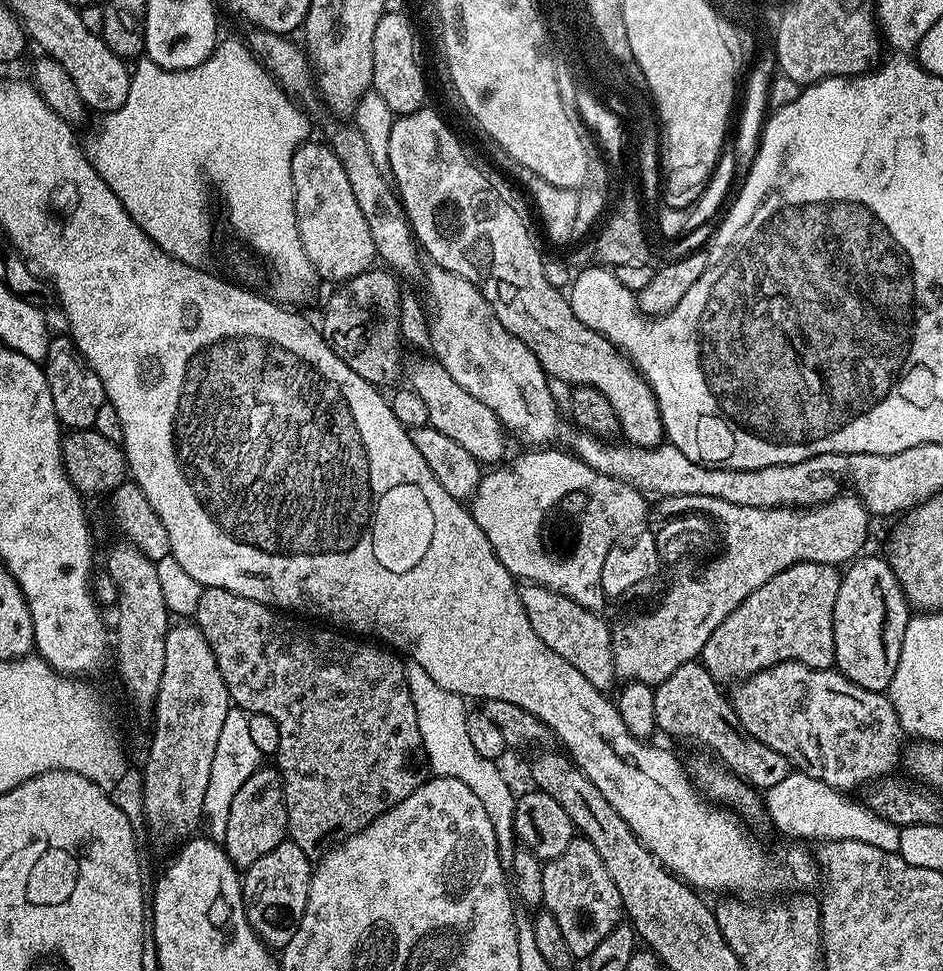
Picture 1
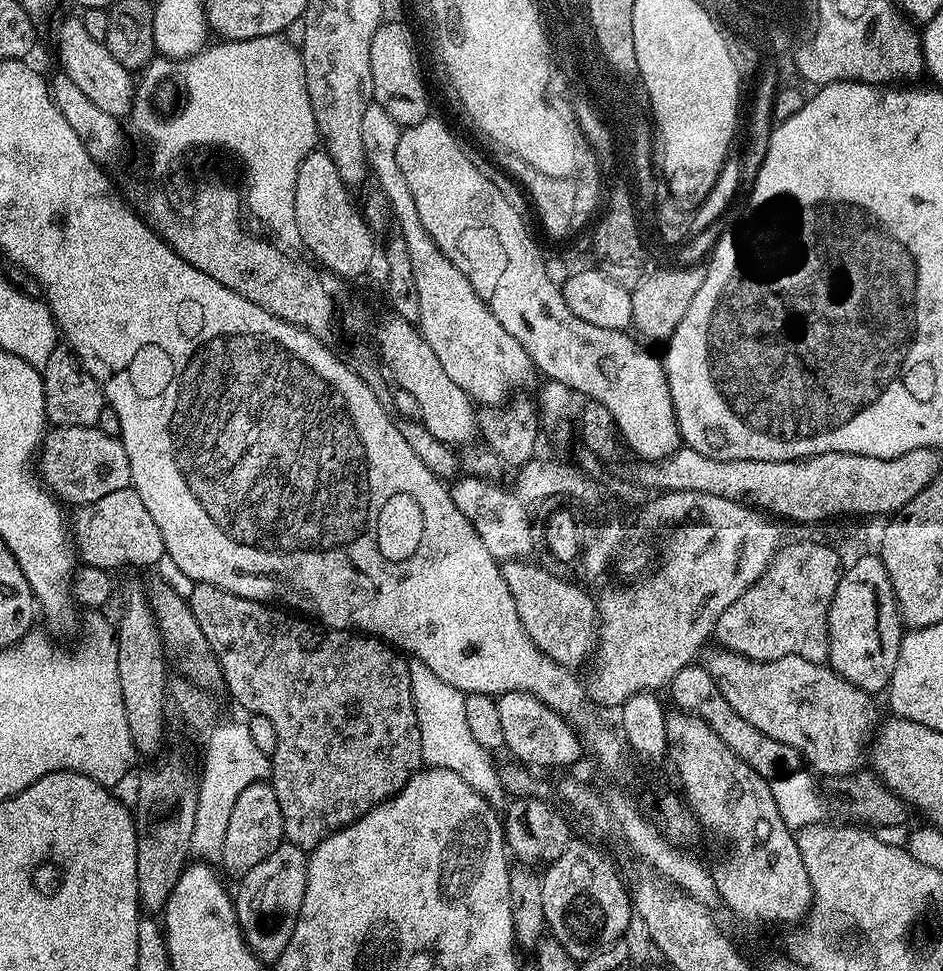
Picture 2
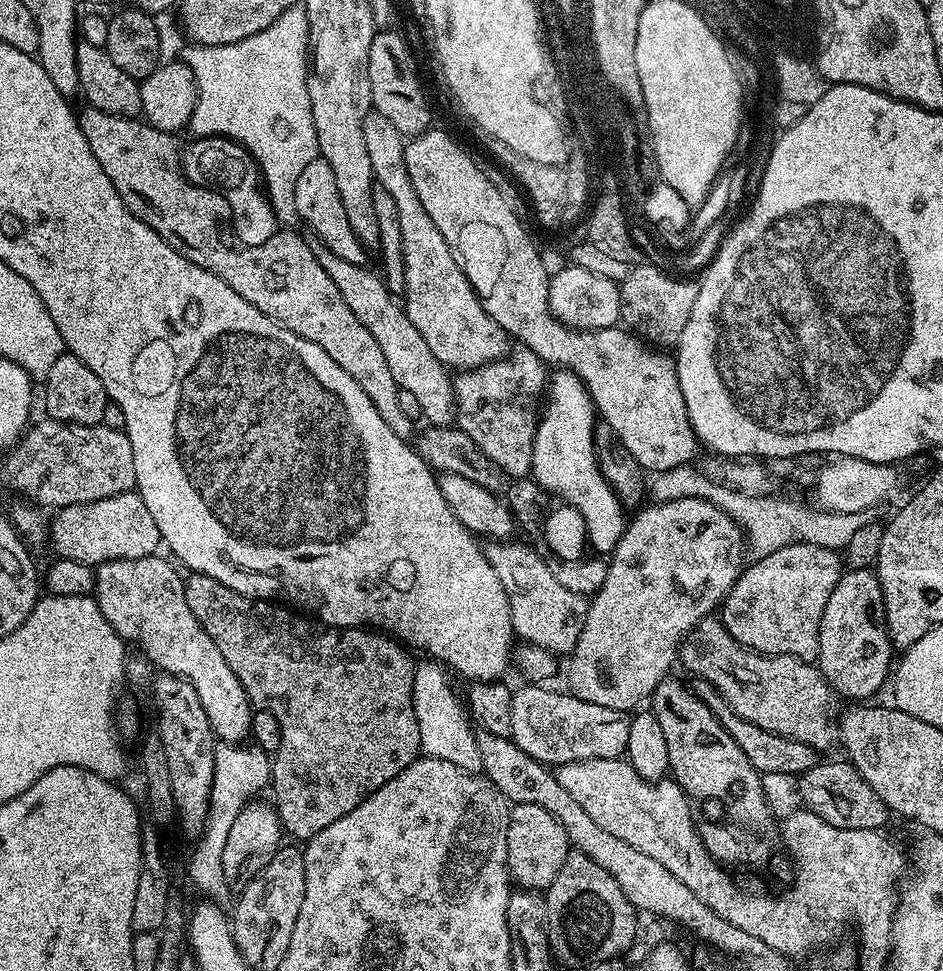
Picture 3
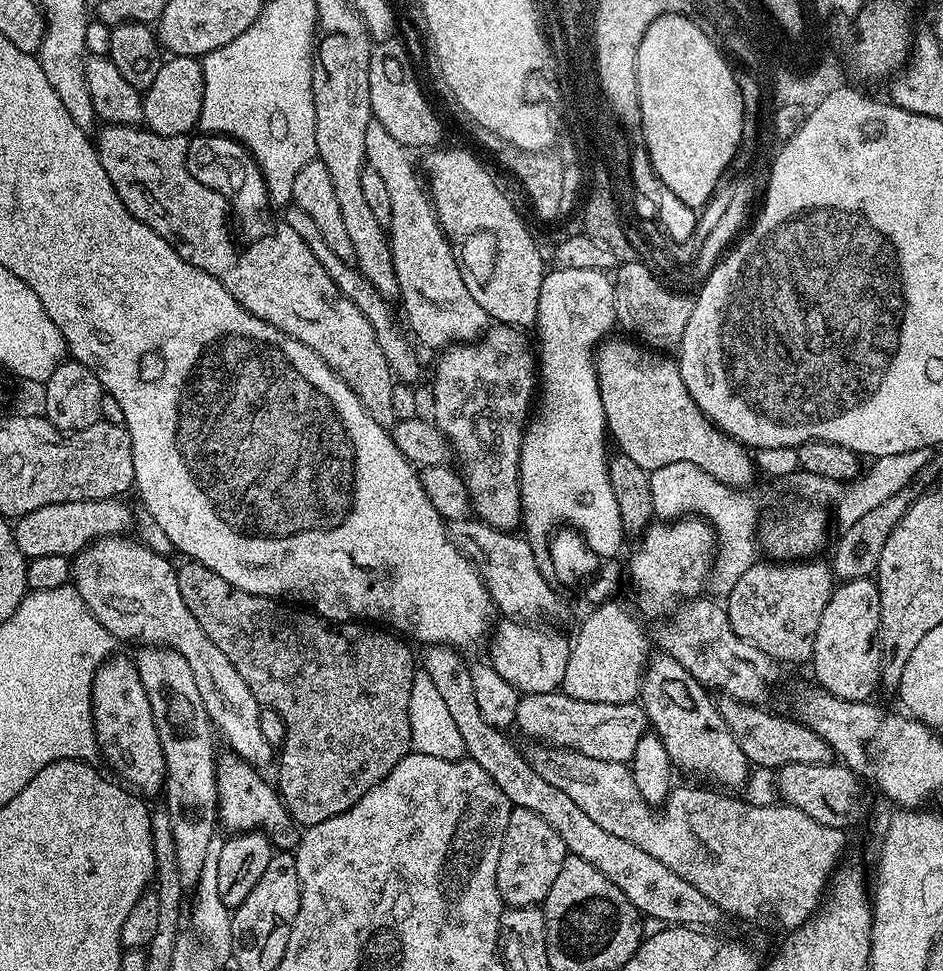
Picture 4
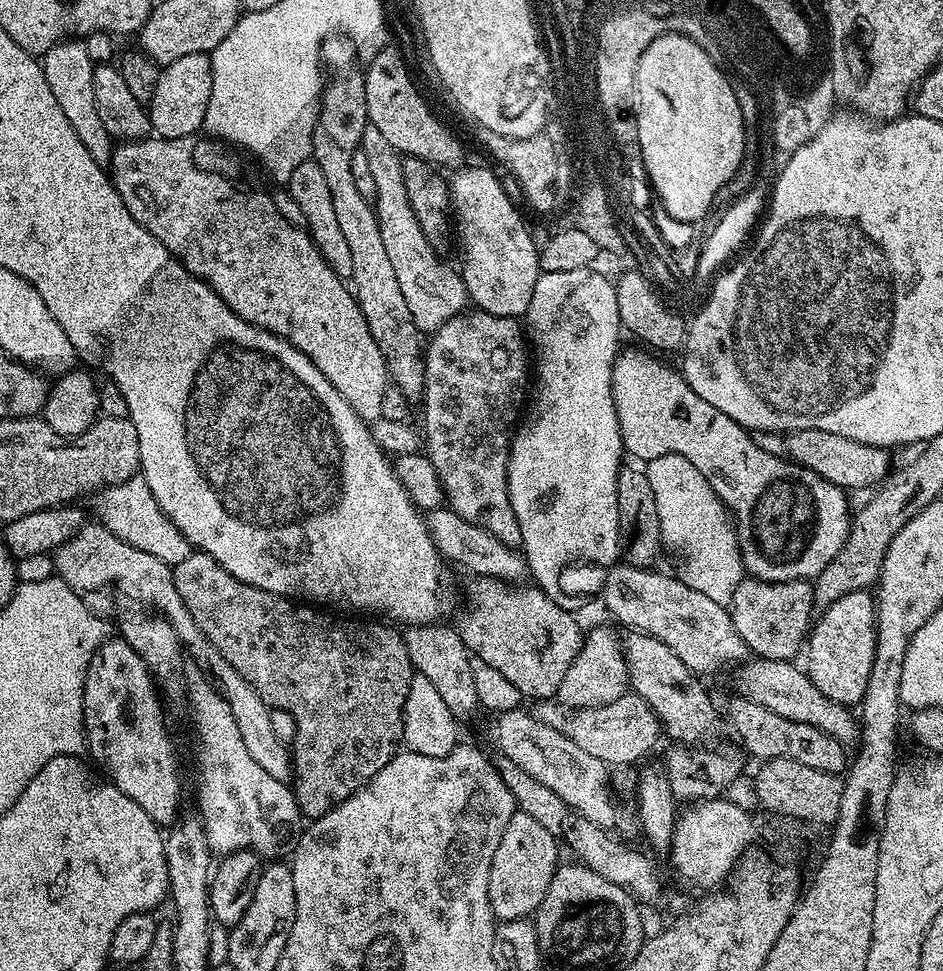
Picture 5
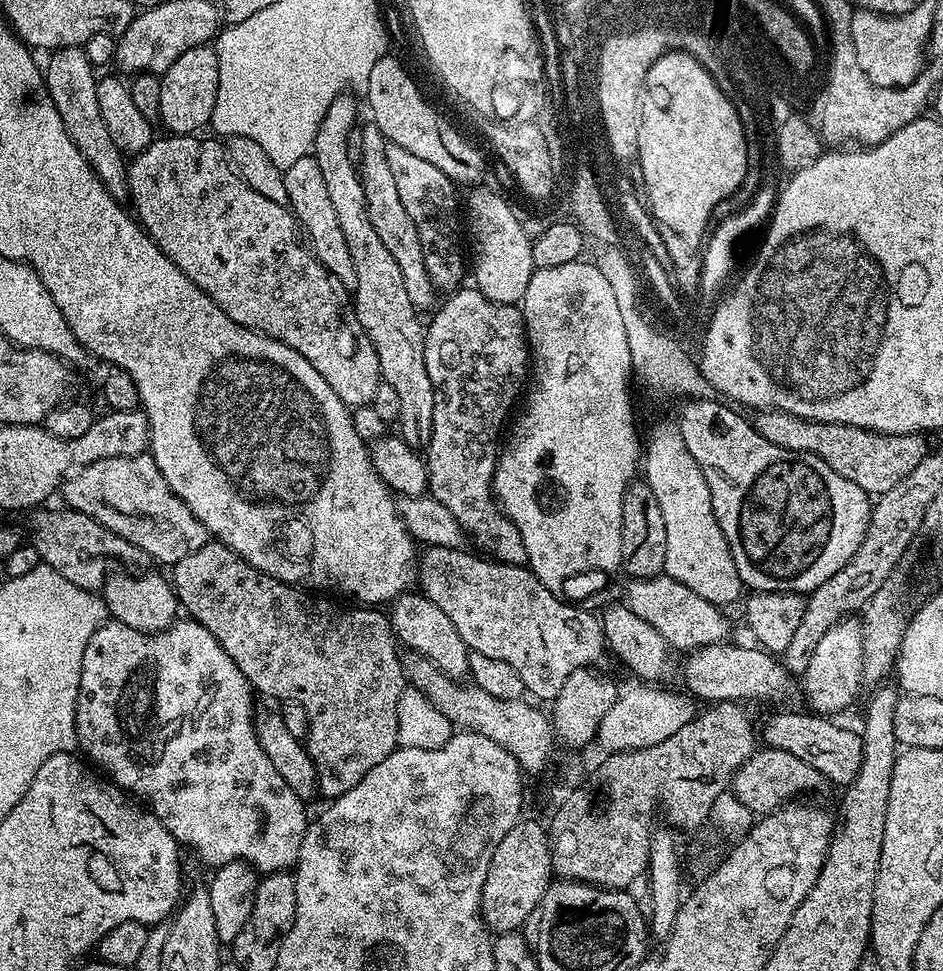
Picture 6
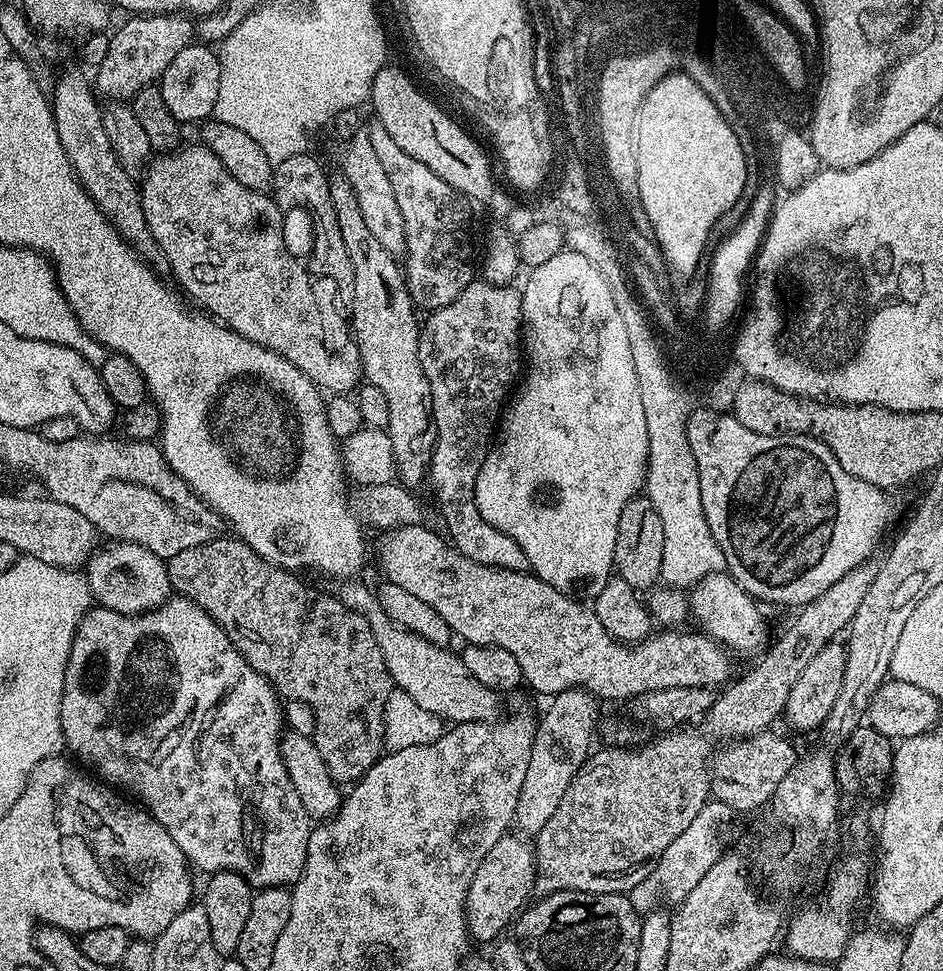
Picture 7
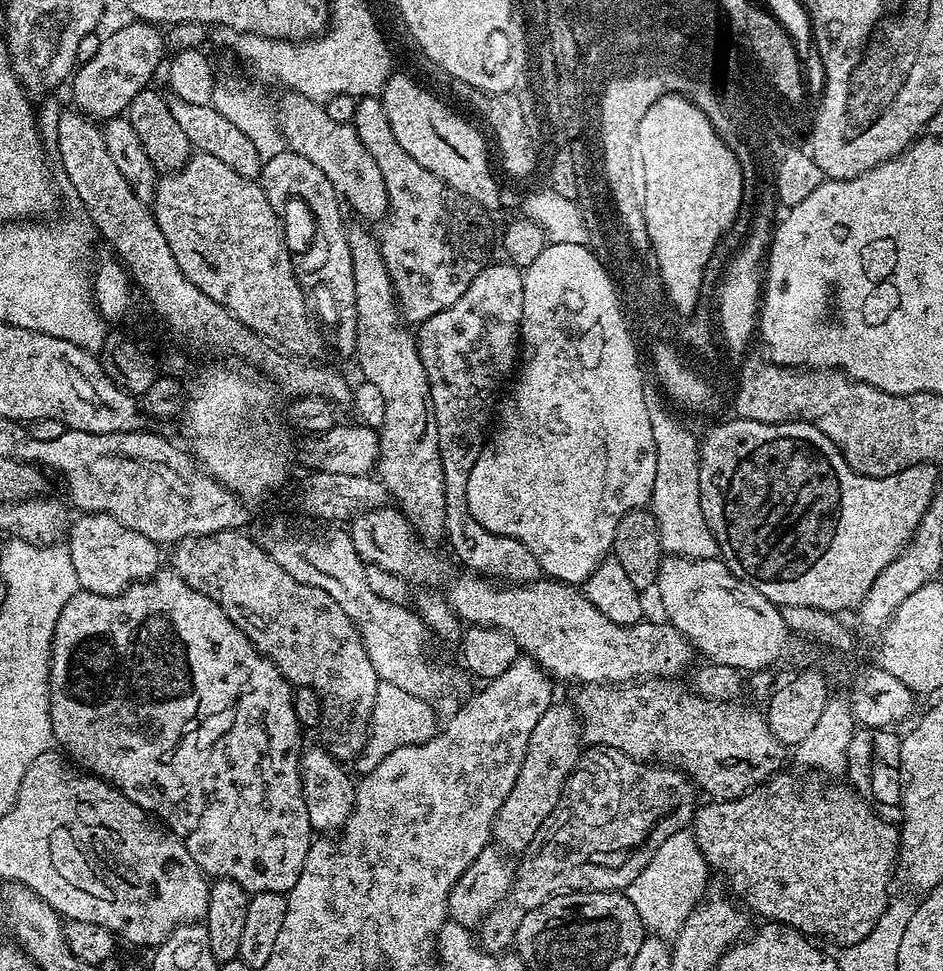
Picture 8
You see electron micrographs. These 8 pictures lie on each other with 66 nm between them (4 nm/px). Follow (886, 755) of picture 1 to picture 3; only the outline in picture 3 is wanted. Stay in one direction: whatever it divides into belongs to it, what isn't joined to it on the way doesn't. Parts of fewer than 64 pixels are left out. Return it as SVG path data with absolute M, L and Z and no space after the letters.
M709 618L701 622L695 631L687 637L680 647L678 658L680 664L697 679L710 682L718 694L746 722L754 722L754 726L762 726L762 730L770 730L774 734L782 734L786 738L794 738L798 742L806 742L806 746L817 750L828 748L838 740L838 711L832 705L834 693L824 680L819 667L815 663L805 662L793 656L764 656L744 648L726 630L719 618Z

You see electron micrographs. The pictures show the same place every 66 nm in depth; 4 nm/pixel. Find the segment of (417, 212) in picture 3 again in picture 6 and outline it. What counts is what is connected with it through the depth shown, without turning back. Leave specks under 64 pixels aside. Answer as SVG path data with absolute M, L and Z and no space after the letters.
M371 122L365 123L363 130L365 150L358 171L360 181L364 183L366 210L370 214L370 223L374 225L374 231L378 233L378 239L385 244L386 250L390 250L394 262L398 262L398 270L402 270L402 282L406 282L406 294L410 294L412 305L417 310L435 309L438 304L438 299L436 300L438 289L426 274L426 262L422 258L422 242L418 242L418 230L414 222L410 222L410 214L406 214L406 206L402 206L390 165L386 162L384 135L380 133L378 126Z

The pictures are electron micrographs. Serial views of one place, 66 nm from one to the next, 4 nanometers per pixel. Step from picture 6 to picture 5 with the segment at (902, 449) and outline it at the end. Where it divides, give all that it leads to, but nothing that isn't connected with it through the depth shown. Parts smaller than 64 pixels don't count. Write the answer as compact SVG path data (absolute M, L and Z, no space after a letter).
M806 430L805 432L790 432L783 437L783 451L797 464L805 464L810 470L817 472L822 478L834 482L840 488L875 489L890 476L892 460L889 449L875 448L862 442L854 442L854 438L842 438L842 434L830 434L822 430Z

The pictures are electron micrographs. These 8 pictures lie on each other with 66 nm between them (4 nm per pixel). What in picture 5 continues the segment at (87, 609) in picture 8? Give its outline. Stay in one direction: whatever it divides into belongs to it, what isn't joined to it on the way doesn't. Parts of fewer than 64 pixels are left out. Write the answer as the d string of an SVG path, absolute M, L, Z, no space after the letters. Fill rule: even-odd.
M123 638L105 639L100 645L100 649L92 655L90 666L86 670L86 682L84 683L84 742L86 745L87 755L92 755L98 763L104 767L103 775L107 777L111 783L115 784L118 790L122 790L122 794L126 794L130 798L134 798L134 802L138 802L138 806L142 806L142 810L146 810L146 814L150 814L150 818L155 824L161 826L175 825L178 817L181 815L180 809L180 764L176 761L176 748L172 745L172 740L168 737L168 728L164 725L164 708L161 693L158 691L158 685L152 678L152 672L146 666L146 662L142 660L139 654L128 645ZM208 684L190 688L192 724L196 727L196 800L200 803L198 815L204 822L208 845L216 854L254 852L261 858L287 857L302 831L295 791L285 781L266 774L250 758L230 706Z

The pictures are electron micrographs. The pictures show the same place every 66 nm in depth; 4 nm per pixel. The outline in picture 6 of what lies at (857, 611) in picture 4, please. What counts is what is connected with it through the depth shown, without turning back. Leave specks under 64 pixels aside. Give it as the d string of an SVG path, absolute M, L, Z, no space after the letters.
M845 618L830 626L826 634L818 641L818 646L808 659L806 670L802 673L802 696L808 699L807 707L813 713L819 714L825 718L835 717L835 712L840 712L843 708L851 706L856 698L856 694L862 689L862 630L860 629L860 620L856 618Z

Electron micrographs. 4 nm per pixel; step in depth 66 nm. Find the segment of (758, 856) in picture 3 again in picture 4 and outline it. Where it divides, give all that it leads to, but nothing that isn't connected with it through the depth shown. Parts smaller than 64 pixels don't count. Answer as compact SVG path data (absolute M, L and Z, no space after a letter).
M665 654L657 655L649 659L644 669L638 697L651 731L662 738L666 754L670 754L673 765L679 771L681 768L692 776L701 776L704 779L701 781L724 790L742 787L750 771L748 759L746 754L742 754L742 746L734 742L734 734L730 734L722 714L716 709L715 699L709 689L674 658Z

